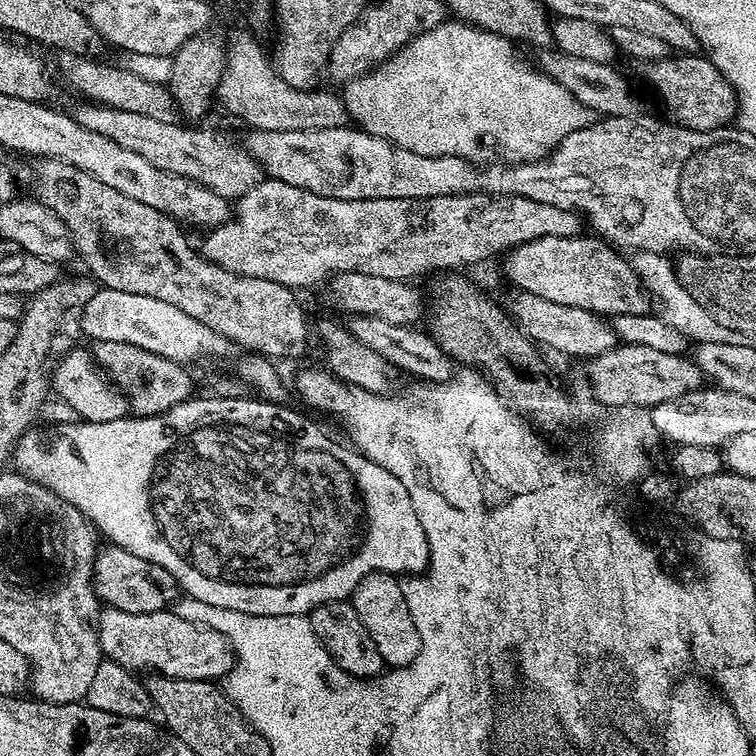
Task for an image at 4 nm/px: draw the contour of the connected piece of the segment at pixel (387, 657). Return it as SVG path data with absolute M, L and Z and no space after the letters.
M374 571L355 588L350 597L352 608L362 618L362 626L366 626L366 634L370 634L374 646L378 646L378 654L389 669L407 668L420 653L418 626L414 626L414 618L410 618L410 606L406 606L406 598L402 594L402 583L395 575L388 572Z

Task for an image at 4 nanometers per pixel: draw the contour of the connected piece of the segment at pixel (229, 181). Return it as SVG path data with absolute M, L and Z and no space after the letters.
M80 102L76 109L71 109L70 114L78 126L86 126L86 130L94 134L102 134L110 138L110 142L118 142L118 146L126 146L126 150L142 154L146 162L160 170L198 181L226 201L244 196L262 179L262 169L247 149L238 144L236 146L216 130L156 121L155 118L145 118L143 114L130 114L130 110L114 110L104 104L91 102Z

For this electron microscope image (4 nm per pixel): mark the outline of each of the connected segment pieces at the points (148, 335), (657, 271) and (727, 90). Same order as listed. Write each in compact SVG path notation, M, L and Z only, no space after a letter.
M103 286L97 287L94 298L86 302L80 319L80 330L92 342L126 342L130 346L148 350L150 354L158 354L183 364L191 364L190 362L202 358L224 356L232 350L229 341L217 331L198 322L196 318L191 318L170 302L146 298L146 294L126 294L126 290L110 290Z
M636 250L631 253L630 263L640 283L648 289L653 297L660 299L659 315L663 317L666 323L674 326L690 342L696 344L705 344L706 342L726 342L727 344L743 344L746 338L741 332L730 330L722 326L722 322L714 322L706 310L694 297L684 288L683 282L676 276L676 270L673 261L662 252L646 252Z
M670 54L667 59L651 61L645 67L648 69L644 76L664 107L663 115L681 128L699 132L712 132L731 125L738 116L736 92L707 55L692 55L696 54Z

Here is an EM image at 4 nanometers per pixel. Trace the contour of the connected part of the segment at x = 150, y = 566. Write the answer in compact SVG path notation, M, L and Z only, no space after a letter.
M104 547L97 551L92 567L92 588L101 605L126 610L126 614L154 614L175 605L178 585L170 570L162 570L158 562L146 562L146 558L138 558L138 554L130 554L125 548Z

